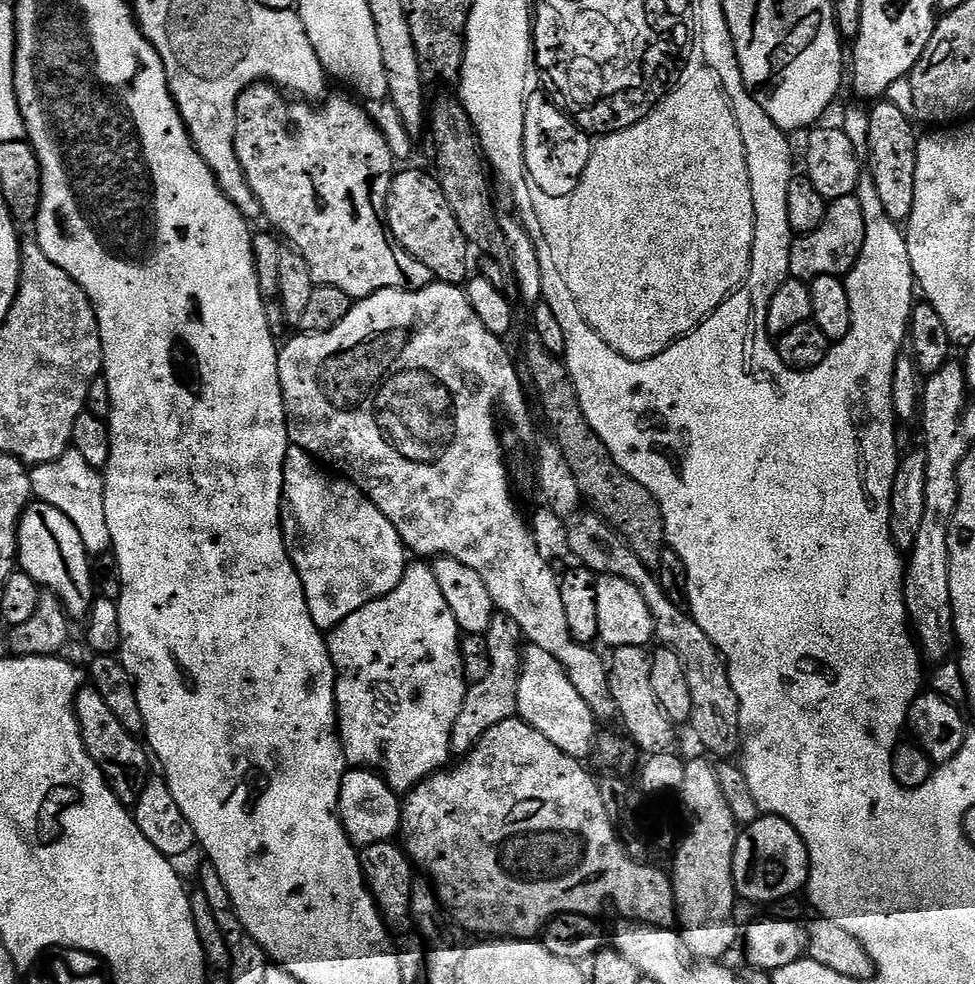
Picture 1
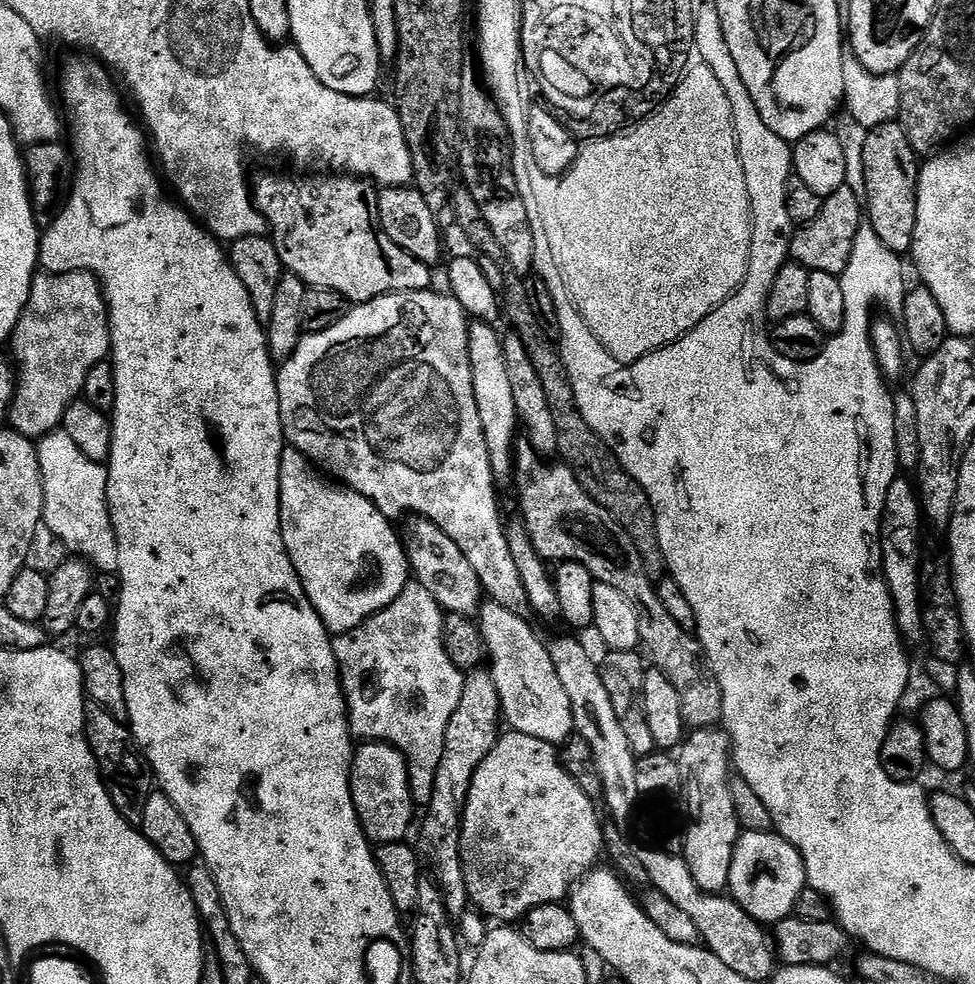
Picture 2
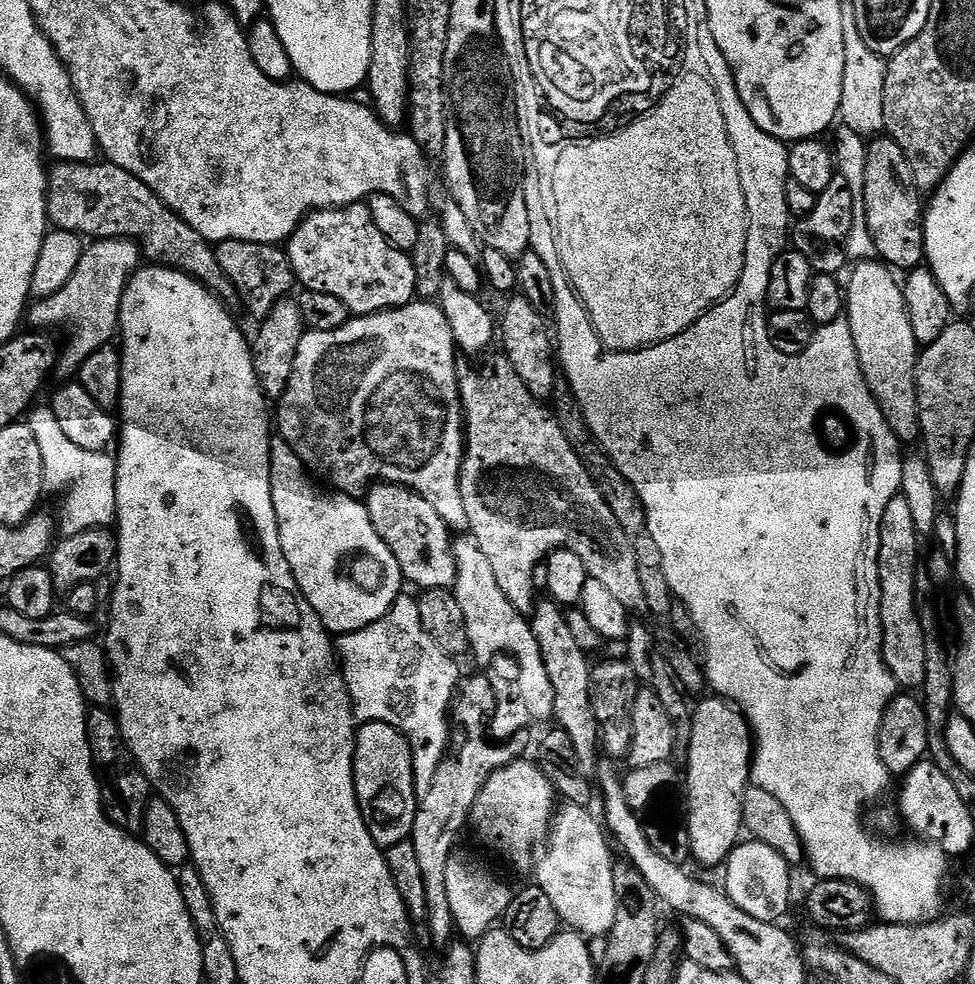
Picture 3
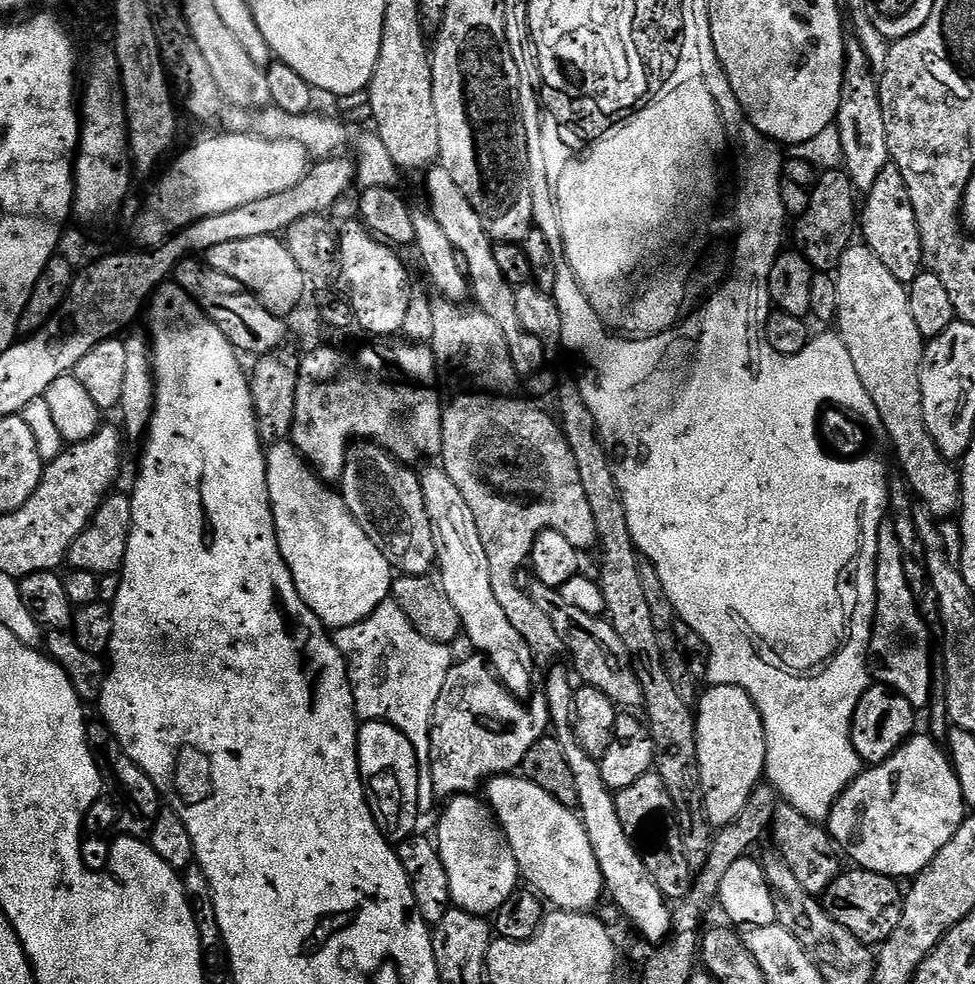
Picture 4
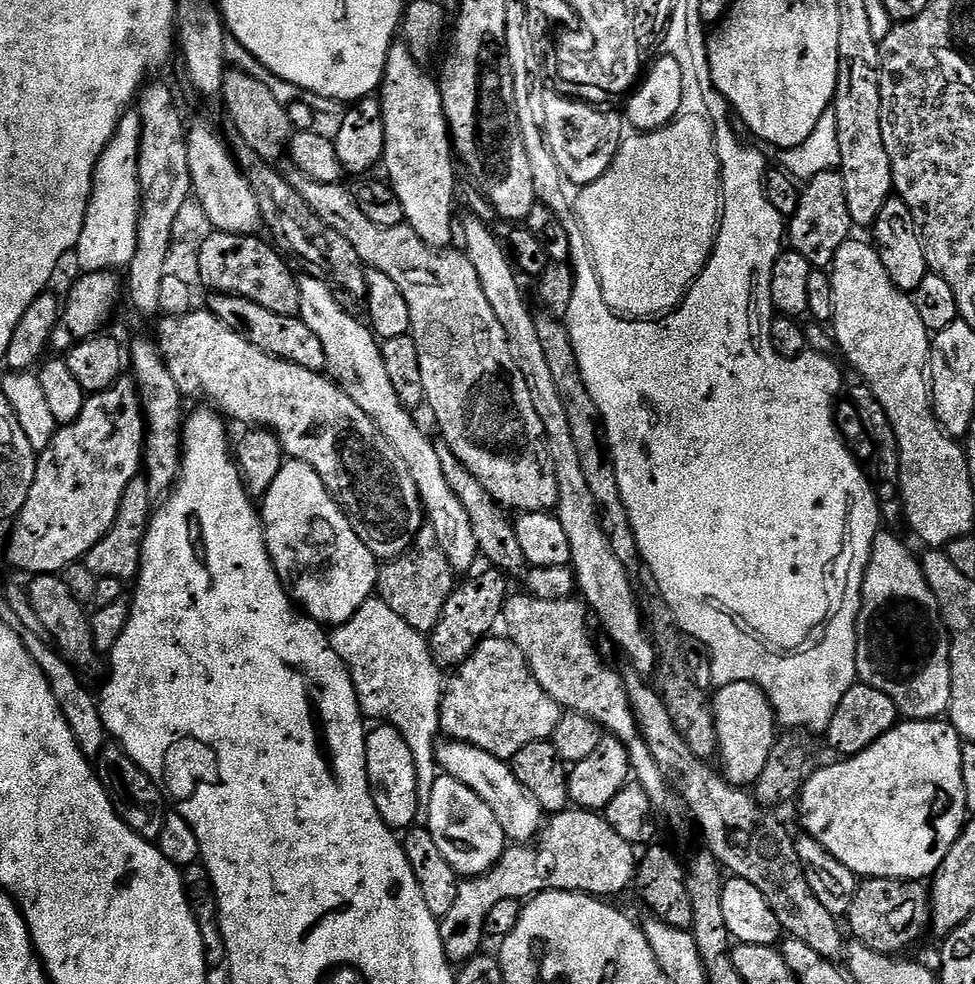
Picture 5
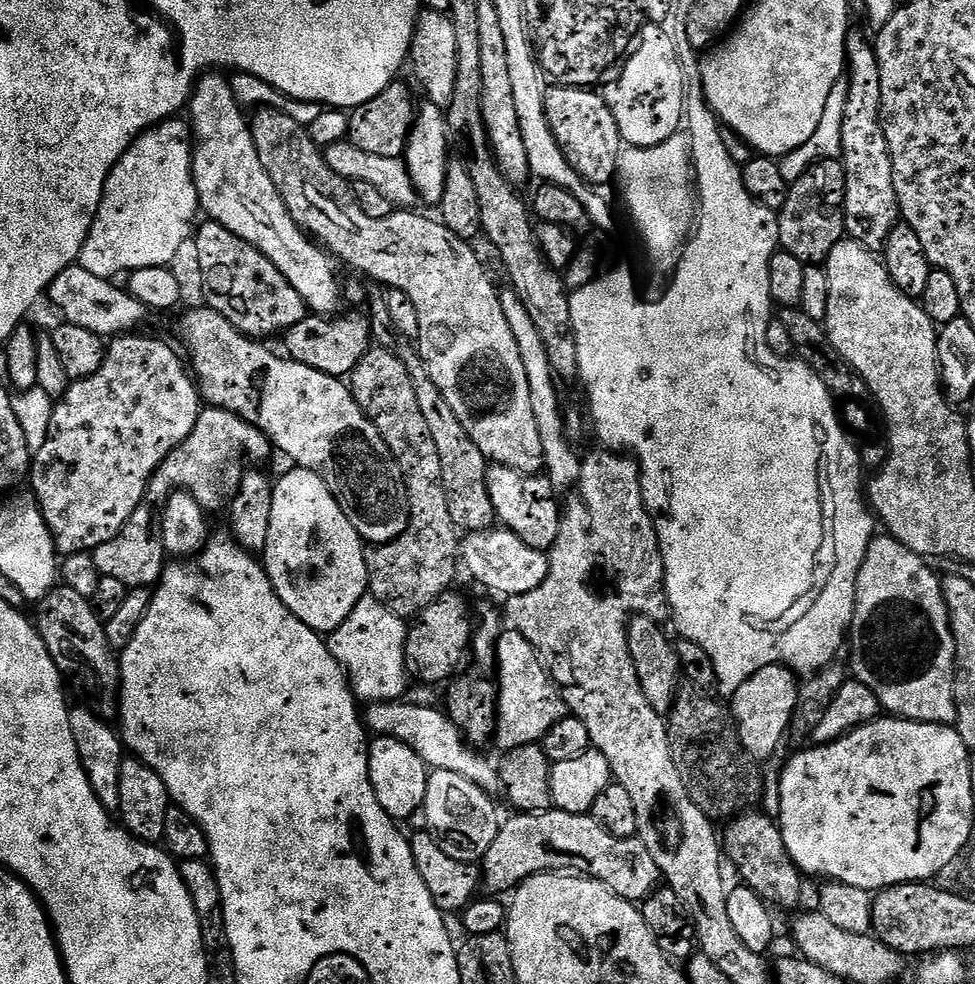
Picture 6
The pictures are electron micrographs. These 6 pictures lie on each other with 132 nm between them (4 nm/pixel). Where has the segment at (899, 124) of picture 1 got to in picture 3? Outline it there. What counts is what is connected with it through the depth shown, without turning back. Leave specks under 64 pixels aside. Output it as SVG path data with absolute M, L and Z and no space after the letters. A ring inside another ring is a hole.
M876 138L868 144L866 158L866 222L874 238L876 255L893 270L911 270L925 263L922 193L914 182L914 170L902 154L902 146L890 138Z

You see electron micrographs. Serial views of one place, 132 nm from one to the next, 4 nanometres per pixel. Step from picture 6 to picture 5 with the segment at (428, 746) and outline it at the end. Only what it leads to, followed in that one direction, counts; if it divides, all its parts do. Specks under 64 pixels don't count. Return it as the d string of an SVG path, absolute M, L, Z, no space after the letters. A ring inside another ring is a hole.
M459 742L441 743L436 749L436 763L443 775L453 776L458 782L464 783L490 806L509 841L528 842L539 833L542 827L542 809L538 802L534 802L532 795L516 781L511 763L494 758L494 754L486 750L478 750Z

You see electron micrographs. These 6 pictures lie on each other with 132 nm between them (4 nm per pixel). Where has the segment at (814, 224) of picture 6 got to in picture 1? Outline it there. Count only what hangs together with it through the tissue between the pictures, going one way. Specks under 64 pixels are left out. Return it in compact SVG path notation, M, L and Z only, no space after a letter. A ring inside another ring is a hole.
M853 194L829 203L822 226L813 232L797 235L790 250L791 279L811 282L823 276L847 277L855 269L866 242L866 218L862 214L862 202Z

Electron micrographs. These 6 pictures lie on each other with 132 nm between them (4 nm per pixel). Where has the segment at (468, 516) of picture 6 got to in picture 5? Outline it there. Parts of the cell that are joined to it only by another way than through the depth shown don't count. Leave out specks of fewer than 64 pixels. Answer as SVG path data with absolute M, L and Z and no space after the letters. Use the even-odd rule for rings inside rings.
M440 440L435 445L438 450L438 458L441 459L442 470L445 471L446 482L449 483L454 494L458 496L462 506L466 509L466 514L470 517L475 541L479 544L479 553L483 556L483 559L485 556L491 567L499 568L504 572L520 570L523 567L525 569L526 561L519 545L516 528L513 521L510 518L508 520L507 516L509 515L505 512L505 509L490 498L490 494L484 486L470 474L468 468L450 450L447 443Z

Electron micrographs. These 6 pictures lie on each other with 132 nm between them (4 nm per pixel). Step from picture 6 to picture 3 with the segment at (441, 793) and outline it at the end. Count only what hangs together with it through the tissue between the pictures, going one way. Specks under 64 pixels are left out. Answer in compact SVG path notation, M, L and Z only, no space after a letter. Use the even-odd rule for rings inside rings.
M457 850L446 866L446 894L457 933L468 942L478 942L502 919L514 895L498 877L494 876L476 856Z

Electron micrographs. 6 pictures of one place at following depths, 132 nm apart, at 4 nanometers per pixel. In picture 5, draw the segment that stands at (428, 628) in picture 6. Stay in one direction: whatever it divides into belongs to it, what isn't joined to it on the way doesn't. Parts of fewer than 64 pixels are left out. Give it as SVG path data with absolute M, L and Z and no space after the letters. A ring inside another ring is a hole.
M489 567L487 571L473 580L466 581L461 588L460 585L453 587L450 598L430 633L432 656L437 664L445 669L452 670L463 664L467 656L484 641L484 637L495 629L492 627L501 619L504 604L510 595L507 580L509 577L499 568Z

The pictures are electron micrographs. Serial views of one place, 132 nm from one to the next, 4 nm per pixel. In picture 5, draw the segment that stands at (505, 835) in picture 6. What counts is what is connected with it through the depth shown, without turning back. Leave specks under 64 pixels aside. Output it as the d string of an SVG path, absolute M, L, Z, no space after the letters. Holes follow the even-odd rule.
M565 810L549 820L552 821L541 827L531 846L524 842L513 843L505 848L500 860L488 872L461 879L454 906L438 920L444 953L453 965L463 966L481 951L480 943L486 940L486 914L490 914L498 902L524 902L541 892L582 892L585 896L612 898L608 896L633 887L637 849L618 838L600 812Z

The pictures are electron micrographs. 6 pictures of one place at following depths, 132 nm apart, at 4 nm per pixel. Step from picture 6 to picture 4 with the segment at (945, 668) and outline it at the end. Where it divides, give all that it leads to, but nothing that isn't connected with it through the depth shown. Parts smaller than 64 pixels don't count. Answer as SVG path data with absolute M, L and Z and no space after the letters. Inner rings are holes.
M890 522L884 523L878 530L878 554L876 555L876 617L872 619L871 655L874 663L870 672L879 683L890 686L910 702L917 710L927 709L932 698L932 636L930 625L921 616L914 594L910 590L910 582L906 582L906 566L902 546L898 546L898 534L894 534L894 526Z

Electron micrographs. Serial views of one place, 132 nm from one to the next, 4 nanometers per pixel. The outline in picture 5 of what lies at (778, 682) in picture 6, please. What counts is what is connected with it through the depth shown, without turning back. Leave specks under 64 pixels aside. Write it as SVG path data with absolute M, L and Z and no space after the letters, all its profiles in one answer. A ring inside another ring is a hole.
M730 682L719 685L711 697L712 713L716 719L716 746L719 771L734 788L747 789L755 785L758 774L770 758L770 750L778 739L778 721L772 703L757 684Z

